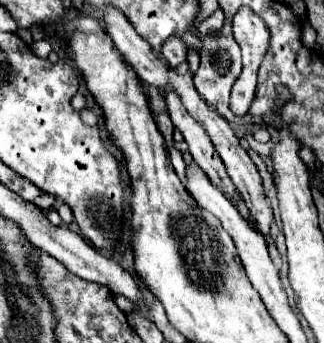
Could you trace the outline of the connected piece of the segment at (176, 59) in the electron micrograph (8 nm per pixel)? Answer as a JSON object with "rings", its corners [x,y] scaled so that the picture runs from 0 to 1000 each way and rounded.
{"rings":[[[525,108],[525,120],[506,125],[506,137],[500,137],[500,160],[519,178],[519,190],[531,190],[531,195],[568,184],[574,178],[574,155],[580,155],[580,137],[549,108]]]}

